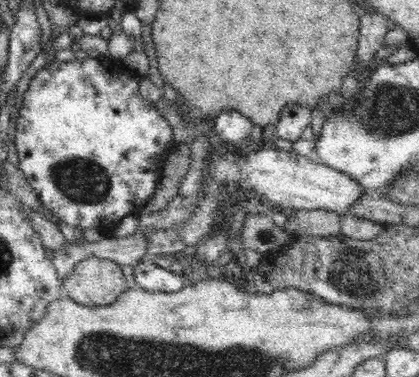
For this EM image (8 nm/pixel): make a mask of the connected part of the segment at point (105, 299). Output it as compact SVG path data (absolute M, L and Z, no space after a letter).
M89 257L78 261L74 269L61 280L61 287L65 289L67 297L80 305L110 305L128 288L128 282L122 274L122 268L109 259Z

